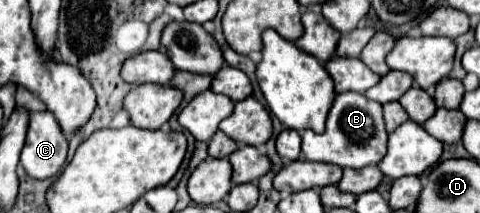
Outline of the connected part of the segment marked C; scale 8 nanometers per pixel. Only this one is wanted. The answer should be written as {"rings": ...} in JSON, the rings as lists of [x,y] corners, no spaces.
{"rings":[[[31,113],[21,165],[33,179],[47,179],[61,171],[67,161],[67,139],[53,113]]]}

